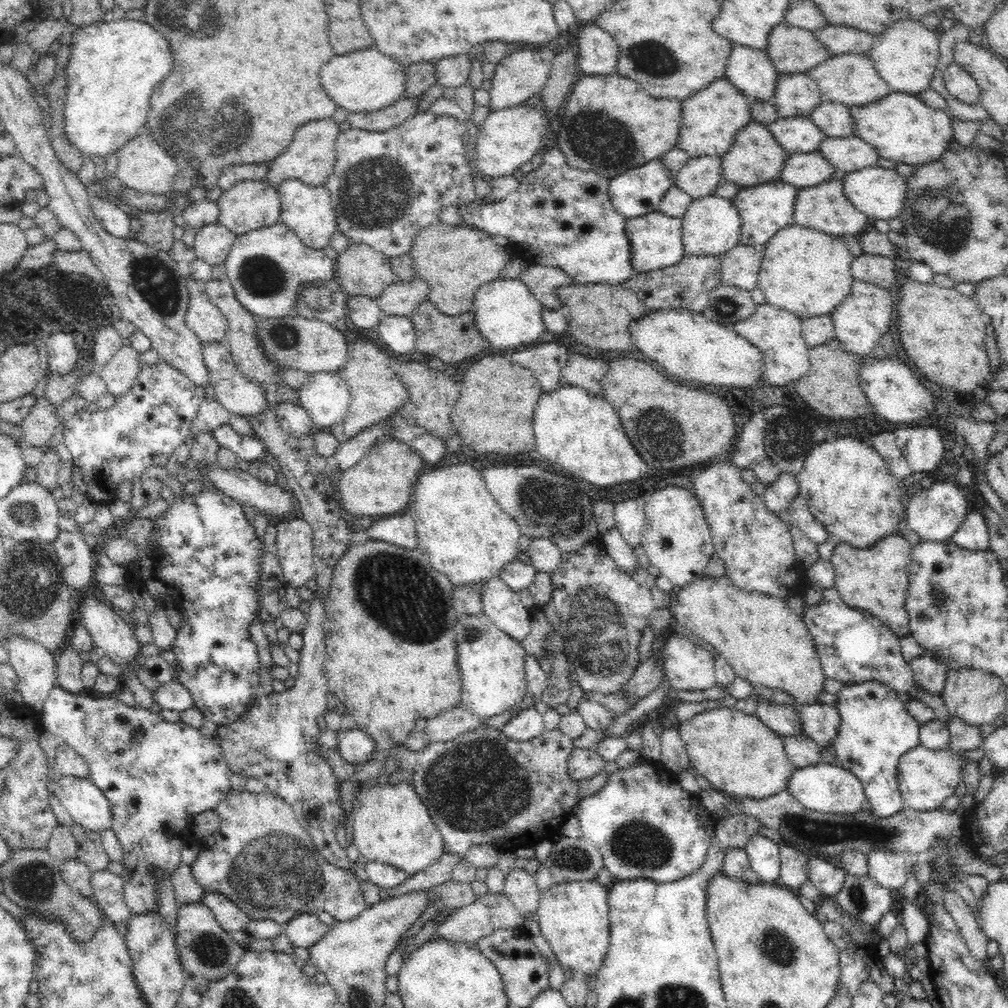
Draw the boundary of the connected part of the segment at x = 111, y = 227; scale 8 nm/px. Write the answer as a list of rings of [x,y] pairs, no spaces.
[[[97,196],[92,197],[90,205],[92,205],[94,216],[108,234],[116,238],[130,239],[131,211]]]

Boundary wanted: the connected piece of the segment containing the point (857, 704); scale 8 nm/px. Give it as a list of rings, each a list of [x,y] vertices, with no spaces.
[[[876,681],[847,682],[835,694],[834,706],[841,720],[838,736],[831,741],[836,750],[835,765],[860,779],[868,807],[882,818],[888,818],[904,809],[897,779],[897,764],[905,752],[920,745],[920,724],[896,694],[888,685]]]

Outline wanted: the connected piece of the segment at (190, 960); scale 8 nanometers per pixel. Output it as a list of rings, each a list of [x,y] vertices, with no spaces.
[[[201,902],[179,906],[176,932],[177,952],[181,965],[188,971],[190,977],[200,976],[214,983],[234,970],[240,958],[246,954],[246,949],[242,949],[240,943],[230,938],[230,934],[217,923],[214,913]]]

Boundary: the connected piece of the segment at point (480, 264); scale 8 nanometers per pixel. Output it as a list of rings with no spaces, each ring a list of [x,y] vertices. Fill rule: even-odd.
[[[438,222],[419,230],[415,236],[412,250],[407,254],[413,260],[413,270],[416,278],[425,280],[430,285],[427,300],[448,316],[458,316],[471,310],[474,293],[479,286],[488,284],[500,276],[500,271],[508,264],[510,249],[498,245],[486,231],[466,227],[464,224],[447,225]]]

